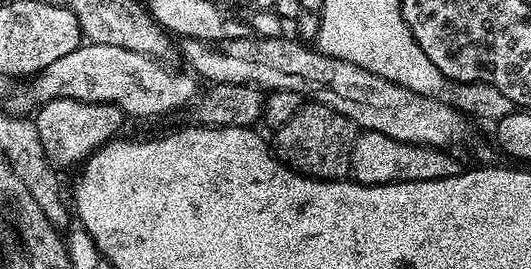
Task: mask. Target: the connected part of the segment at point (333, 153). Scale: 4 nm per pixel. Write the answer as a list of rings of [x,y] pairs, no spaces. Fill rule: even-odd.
[[[306,102],[287,121],[287,125],[276,128],[271,146],[281,162],[293,168],[301,175],[309,175],[313,179],[344,180],[350,174],[351,153],[357,140],[359,128],[343,113],[335,113],[322,103]]]

